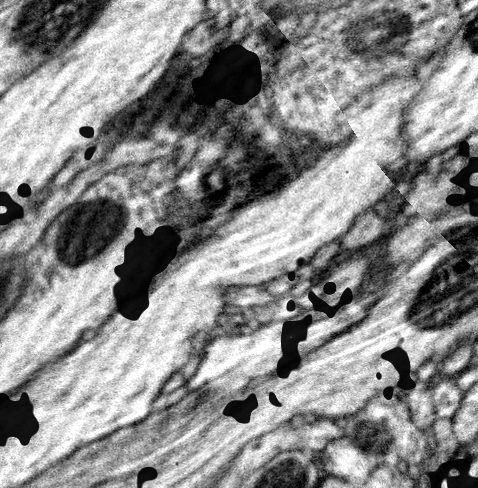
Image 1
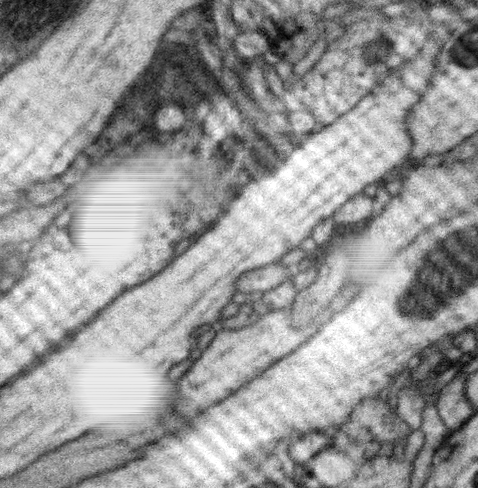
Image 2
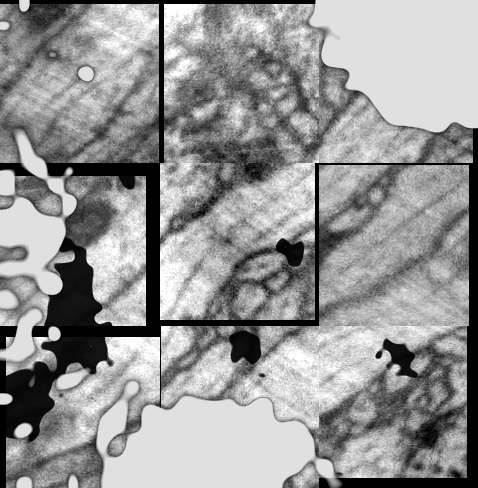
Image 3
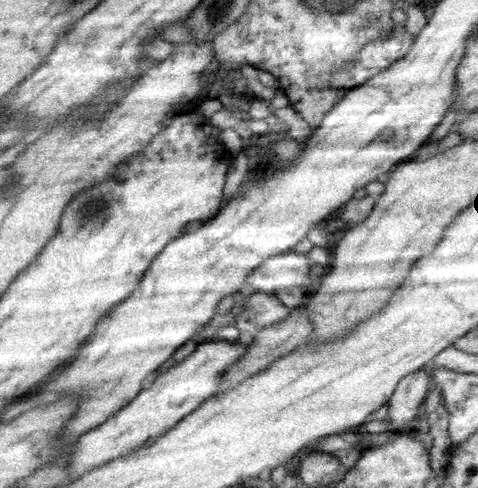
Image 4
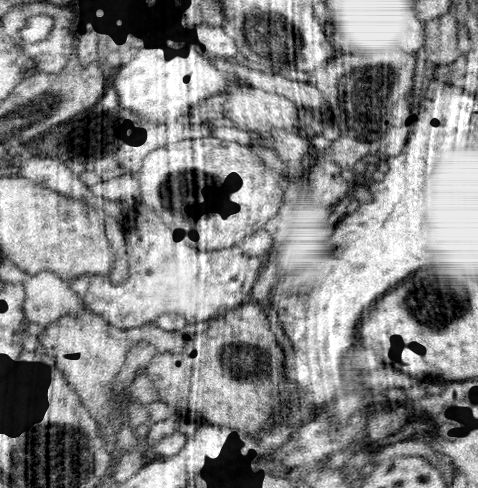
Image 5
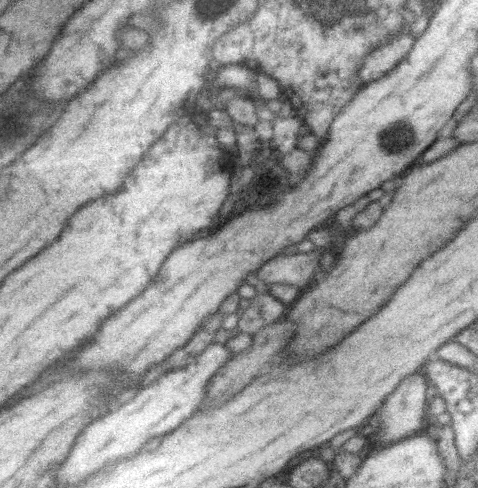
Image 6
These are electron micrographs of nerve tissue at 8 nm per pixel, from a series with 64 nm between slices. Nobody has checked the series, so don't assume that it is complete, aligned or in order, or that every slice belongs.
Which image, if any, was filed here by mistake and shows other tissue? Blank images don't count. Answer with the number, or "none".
5

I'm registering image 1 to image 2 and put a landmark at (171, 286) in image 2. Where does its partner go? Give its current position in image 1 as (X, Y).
(169, 290)

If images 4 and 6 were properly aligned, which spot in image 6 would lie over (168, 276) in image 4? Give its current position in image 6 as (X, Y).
(173, 280)

